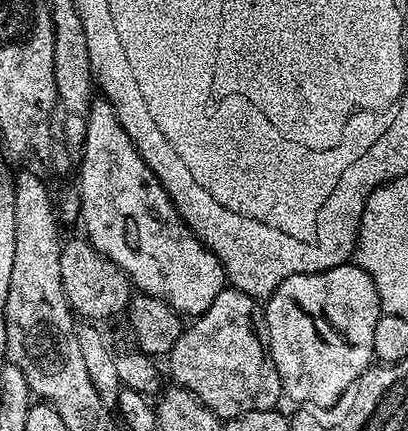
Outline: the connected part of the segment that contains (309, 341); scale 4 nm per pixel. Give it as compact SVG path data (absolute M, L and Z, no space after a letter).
M345 261L338 267L331 267L325 271L318 273L310 273L309 275L295 275L294 277L286 277L286 281L282 281L282 285L278 285L278 289L266 300L268 308L264 311L264 323L268 326L268 335L266 331L266 350L272 360L272 364L276 366L276 372L280 378L280 390L285 396L288 395L296 402L296 405L307 405L309 407L331 407L344 395L359 375L363 375L373 362L374 349L374 329L378 325L378 321L382 316L380 310L380 298L374 289L374 281L361 267L353 265L351 262Z

